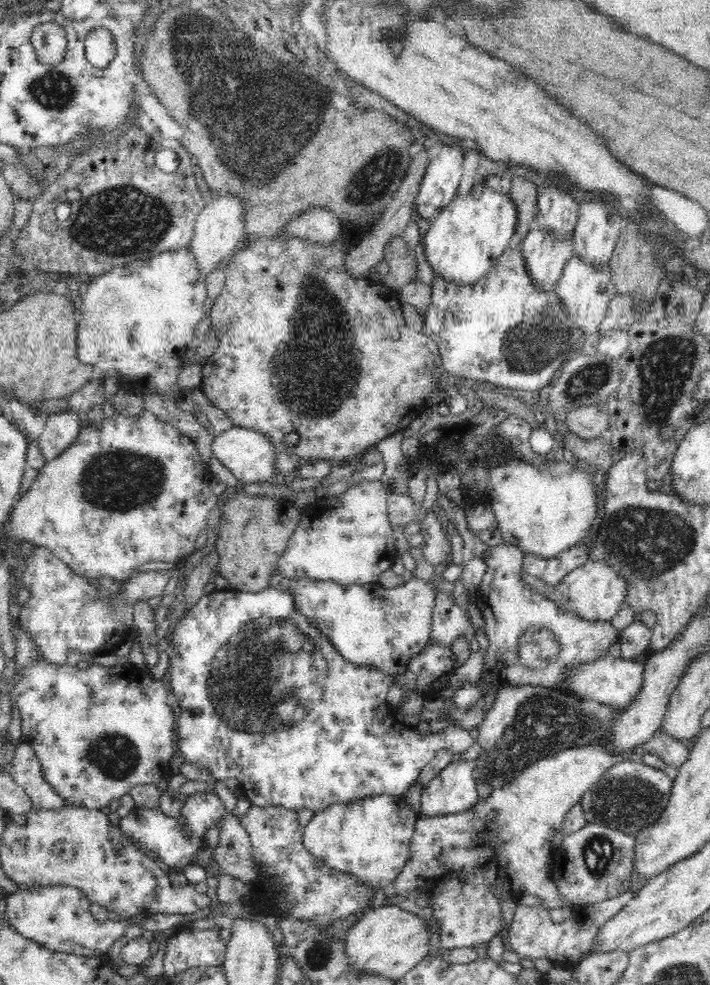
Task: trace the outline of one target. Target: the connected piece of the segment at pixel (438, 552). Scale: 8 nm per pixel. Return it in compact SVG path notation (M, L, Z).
M428 510L424 518L420 520L420 534L424 536L424 546L421 545L424 559L434 566L454 565L454 550L446 530L442 528L441 520L434 514L434 510Z

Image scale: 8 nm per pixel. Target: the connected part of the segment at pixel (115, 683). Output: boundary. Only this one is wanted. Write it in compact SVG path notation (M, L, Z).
M15 617L12 620L12 626L14 626L13 633L17 640L17 654L16 654L16 672L19 678L15 682L14 686L10 686L10 697L14 700L22 720L22 739L25 743L30 743L34 751L36 751L36 757L41 763L42 770L44 772L44 779L54 786L55 790L59 791L59 794L68 799L68 802L72 806L88 808L89 810L109 810L113 808L115 803L120 800L121 797L129 793L129 791L138 784L157 784L161 779L170 779L173 773L170 771L171 759L174 754L172 744L172 730L174 730L174 710L172 706L168 704L168 688L165 682L160 680L154 680L148 671L148 666L142 668L136 667L131 662L126 662L123 665L102 666L98 664L90 665L87 670L78 669L75 666L69 666L68 664L58 664L52 661L48 661L42 653L40 653L40 647L38 643L34 641L32 633L28 629L24 629L22 623L20 623L19 617Z

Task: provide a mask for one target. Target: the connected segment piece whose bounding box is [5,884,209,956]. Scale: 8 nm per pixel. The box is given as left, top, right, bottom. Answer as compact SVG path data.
M58 884L56 886L25 887L8 898L5 915L20 934L48 950L77 954L78 956L96 956L107 953L110 946L122 938L132 924L137 924L148 932L166 932L172 926L179 929L179 926L202 919L209 913L209 908L206 907L190 914L155 914L151 916L135 914L127 919L119 919L115 924L102 925L99 920L94 918L90 910L91 903L86 894L74 886Z

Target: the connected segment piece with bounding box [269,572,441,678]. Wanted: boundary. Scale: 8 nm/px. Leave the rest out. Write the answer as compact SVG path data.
M279 572L270 577L269 585L294 591L298 611L312 626L330 637L332 644L348 662L372 666L394 678L408 672L410 662L427 646L431 610L436 602L436 590L441 587L415 576L408 577L402 586L389 589L380 582L338 584L306 576L290 579Z

